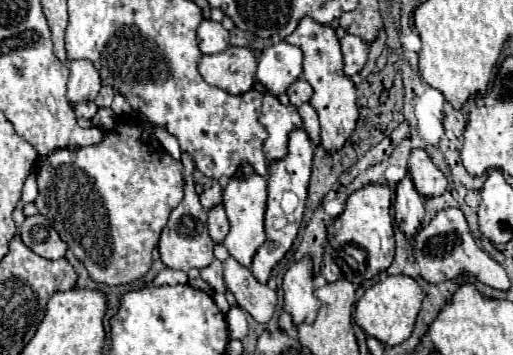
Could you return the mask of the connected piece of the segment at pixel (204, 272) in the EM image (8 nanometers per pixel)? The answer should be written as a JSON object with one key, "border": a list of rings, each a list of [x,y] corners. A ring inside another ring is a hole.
{"border":[[[214,260],[208,268],[202,268],[202,270],[200,270],[200,276],[202,276],[202,280],[208,282],[216,292],[226,292],[224,278],[222,278],[222,262],[220,262],[220,260]]]}

